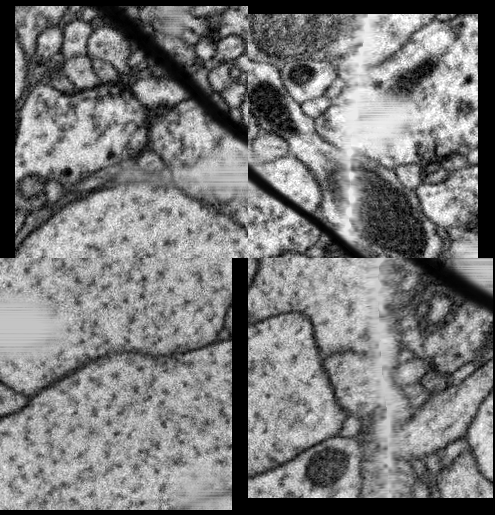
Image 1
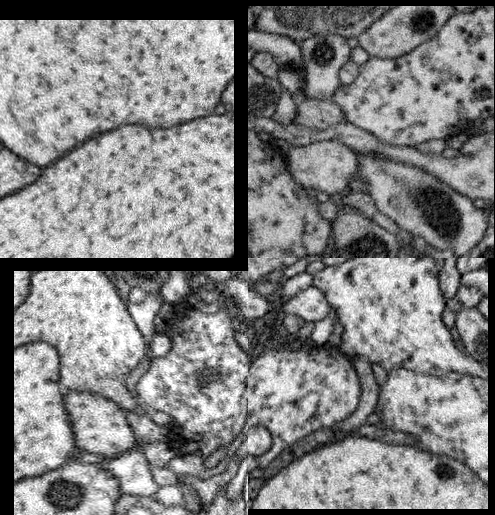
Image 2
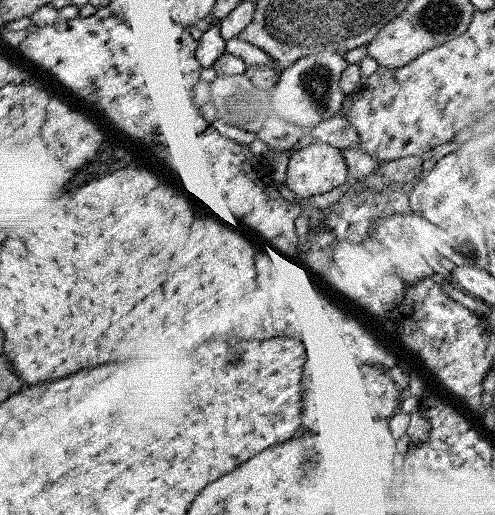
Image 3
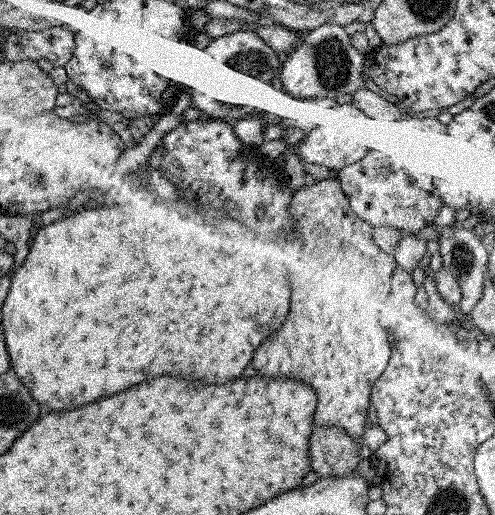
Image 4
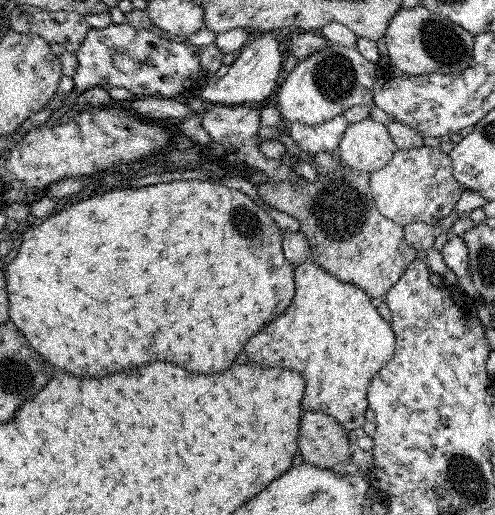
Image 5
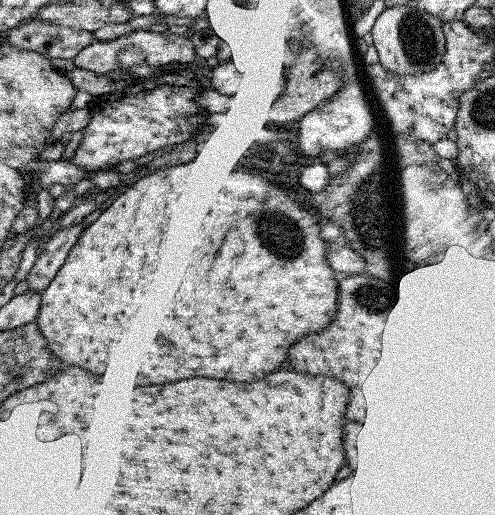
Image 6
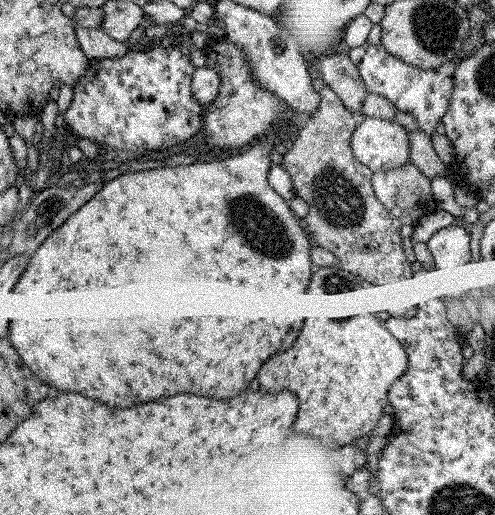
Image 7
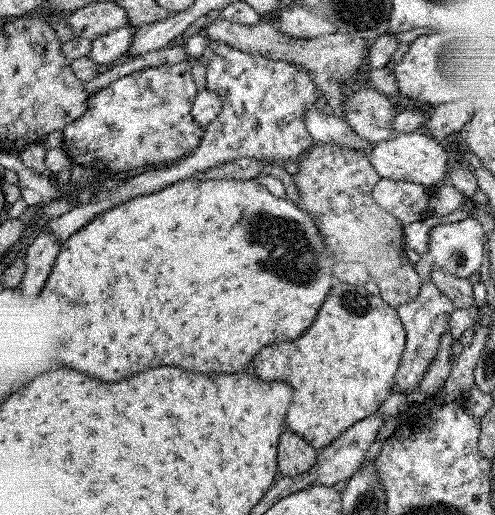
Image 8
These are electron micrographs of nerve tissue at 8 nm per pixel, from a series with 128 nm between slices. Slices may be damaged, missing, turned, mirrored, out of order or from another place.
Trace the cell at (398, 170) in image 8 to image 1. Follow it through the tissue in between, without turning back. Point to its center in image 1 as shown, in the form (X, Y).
(284, 184)

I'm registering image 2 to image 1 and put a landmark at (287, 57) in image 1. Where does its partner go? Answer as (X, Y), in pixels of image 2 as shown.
(312, 25)

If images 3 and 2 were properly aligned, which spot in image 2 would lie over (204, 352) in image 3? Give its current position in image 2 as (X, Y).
(199, 130)

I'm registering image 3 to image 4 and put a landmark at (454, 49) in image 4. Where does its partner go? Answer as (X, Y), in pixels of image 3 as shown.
(465, 71)

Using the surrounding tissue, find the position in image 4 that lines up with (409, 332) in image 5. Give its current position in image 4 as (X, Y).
(412, 348)

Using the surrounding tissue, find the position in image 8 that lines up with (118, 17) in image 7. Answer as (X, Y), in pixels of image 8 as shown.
(124, 39)

